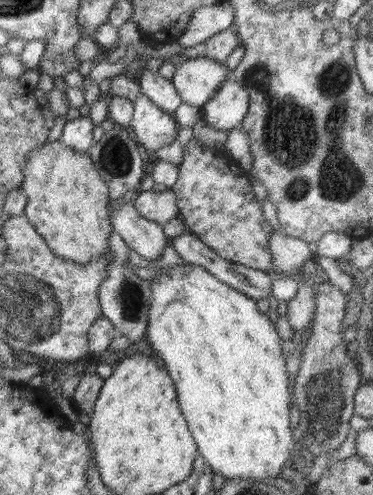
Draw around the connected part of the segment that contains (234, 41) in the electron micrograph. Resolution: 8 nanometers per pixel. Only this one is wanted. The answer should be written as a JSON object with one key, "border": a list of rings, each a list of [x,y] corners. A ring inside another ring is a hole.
{"border":[[[230,29],[222,30],[218,34],[214,34],[206,42],[190,48],[184,48],[184,58],[211,58],[212,60],[222,63],[228,60],[228,56],[234,48],[240,46],[239,38]]]}

